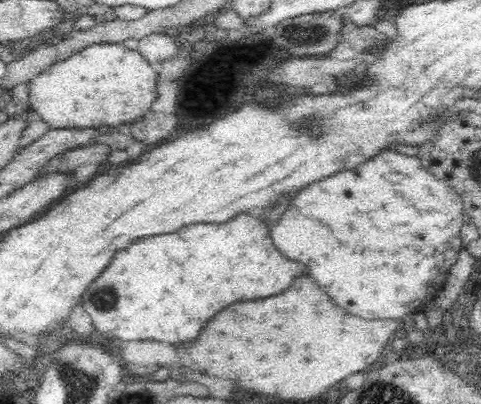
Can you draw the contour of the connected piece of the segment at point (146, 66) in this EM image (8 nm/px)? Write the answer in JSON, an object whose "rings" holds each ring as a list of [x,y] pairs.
{"rings":[[[121,42],[90,44],[63,60],[53,61],[29,79],[26,87],[31,110],[53,130],[137,122],[147,114],[157,98],[156,73],[150,63],[139,51],[128,49]]]}

